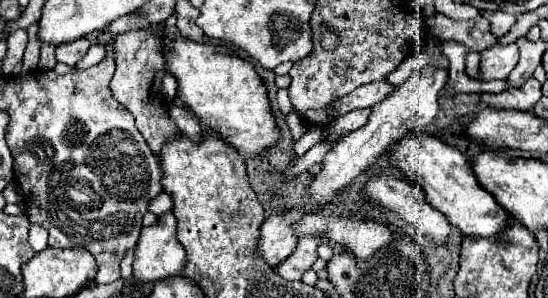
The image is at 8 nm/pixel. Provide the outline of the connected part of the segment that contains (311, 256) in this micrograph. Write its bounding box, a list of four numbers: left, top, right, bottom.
[275,235,323,281]

